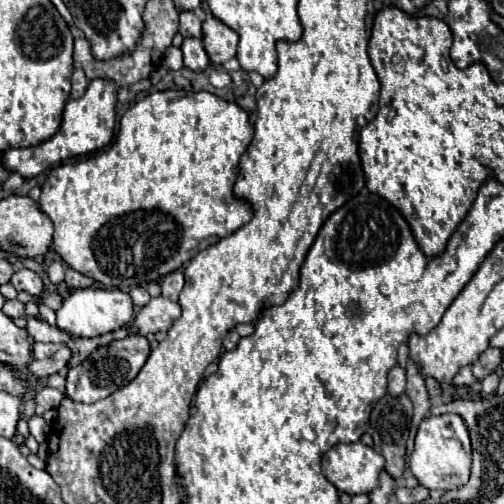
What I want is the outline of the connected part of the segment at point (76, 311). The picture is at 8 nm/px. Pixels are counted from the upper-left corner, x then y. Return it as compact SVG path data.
M85 288L85 290L75 290L57 310L57 328L67 330L81 338L93 338L93 336L101 336L123 328L133 320L133 314L135 310L133 310L131 296L121 292L119 288L113 288L113 290Z

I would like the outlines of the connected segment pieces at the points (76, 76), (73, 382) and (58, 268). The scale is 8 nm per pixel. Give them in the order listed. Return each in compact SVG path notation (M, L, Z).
M75 68L71 82L73 82L73 88L71 88L71 98L81 98L81 96L85 94L85 90L87 90L87 84L89 84L89 80L87 80L85 72L83 72L81 68Z
M127 336L123 340L115 340L107 346L97 348L83 364L69 370L69 374L67 374L67 396L75 402L85 402L85 404L107 398L115 390L127 386L139 374L149 352L151 352L151 348L149 348L149 342L145 336Z
M57 260L47 266L47 276L49 276L49 280L51 280L53 284L63 282L63 272L65 272L65 268L63 268L63 264L57 262Z

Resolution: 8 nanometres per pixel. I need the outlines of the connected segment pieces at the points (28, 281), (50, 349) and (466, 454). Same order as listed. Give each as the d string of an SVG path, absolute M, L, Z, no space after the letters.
M27 268L17 270L17 272L13 274L13 278L11 278L11 284L15 286L17 292L23 290L23 292L27 292L27 294L31 294L31 296L35 296L35 294L43 294L43 290L45 290L43 278L41 278L37 272L27 270Z
M35 342L33 356L37 360L43 360L43 358L49 358L51 354L55 354L59 348L61 348L61 344L41 344L41 342Z
M441 414L421 420L415 436L415 448L409 458L409 468L419 484L429 490L453 490L465 486L471 468L471 440L463 418L459 418L459 414Z

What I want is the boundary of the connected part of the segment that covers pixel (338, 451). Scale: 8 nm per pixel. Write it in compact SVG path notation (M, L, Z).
M363 442L341 444L323 454L323 474L341 492L369 494L375 490L379 472L383 470L383 456Z

